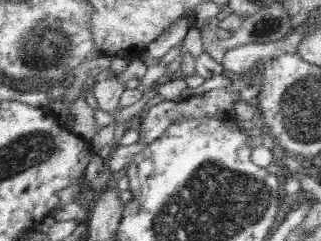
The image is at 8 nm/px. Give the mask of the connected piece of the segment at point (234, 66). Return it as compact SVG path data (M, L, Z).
M302 25L297 31L293 31L289 37L285 36L278 41L269 41L263 45L249 43L249 45L231 49L223 55L220 64L227 72L237 73L237 75L248 72L257 67L265 57L275 57L283 52L288 52L291 47L297 48L303 27L305 25Z

